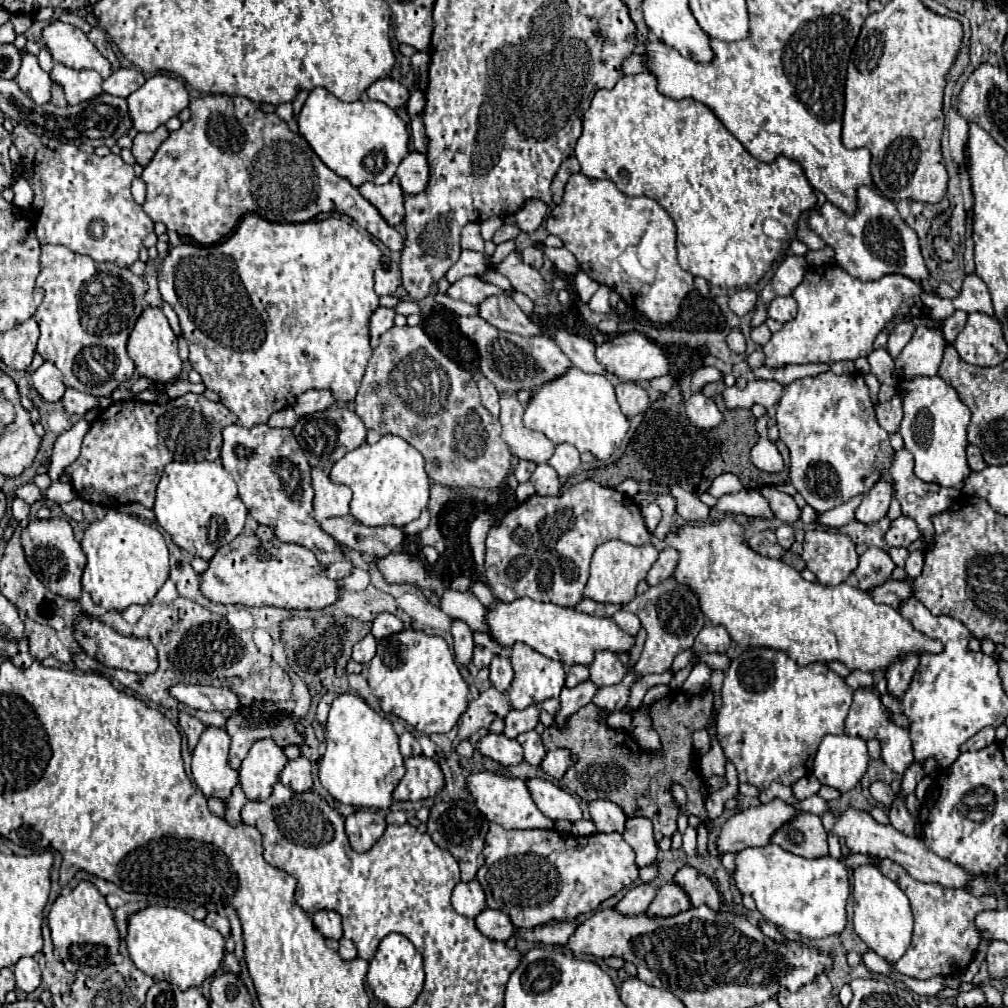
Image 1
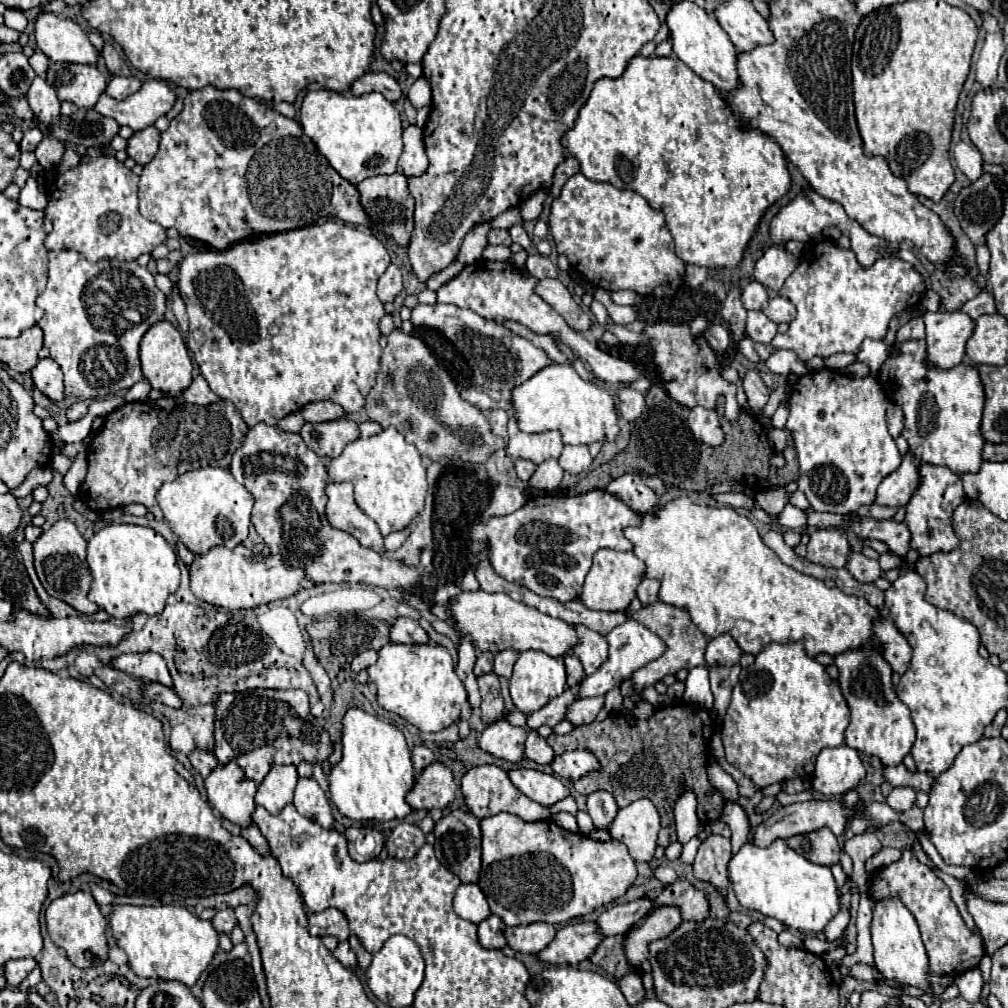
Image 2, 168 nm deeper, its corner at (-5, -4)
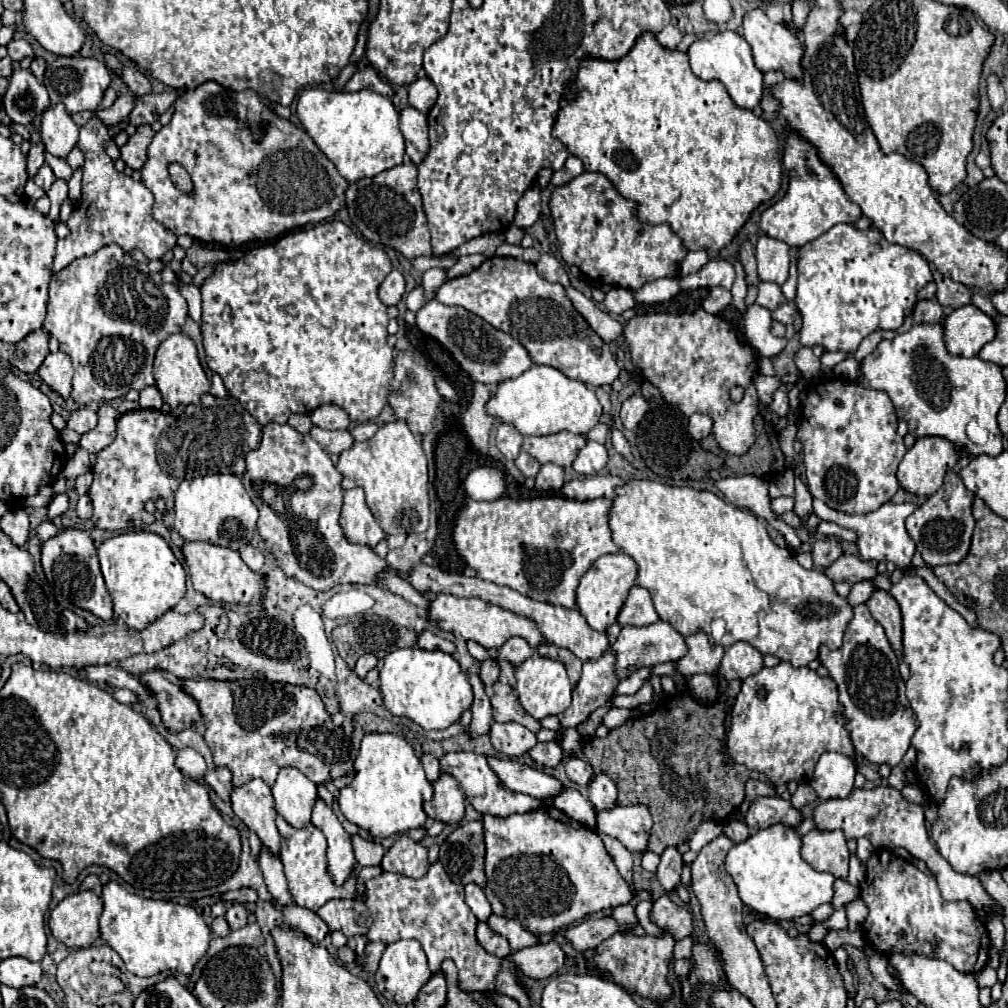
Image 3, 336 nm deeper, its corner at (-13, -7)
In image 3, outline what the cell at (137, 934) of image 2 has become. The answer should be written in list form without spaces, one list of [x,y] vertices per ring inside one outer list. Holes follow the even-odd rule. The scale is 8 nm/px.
[[[118,882],[104,886],[102,900],[104,912],[100,916],[100,936],[120,954],[126,968],[136,976],[146,978],[174,970],[190,978],[198,960],[206,956],[212,930],[192,906],[148,900],[126,892]]]

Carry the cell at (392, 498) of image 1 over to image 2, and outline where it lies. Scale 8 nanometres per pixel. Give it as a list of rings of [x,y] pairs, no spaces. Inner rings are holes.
[[[386,427],[378,435],[366,439],[360,437],[346,445],[342,455],[328,465],[328,477],[336,483],[350,481],[354,485],[356,505],[374,519],[382,535],[402,531],[424,509],[426,469],[418,449],[406,443],[404,435],[394,427]]]

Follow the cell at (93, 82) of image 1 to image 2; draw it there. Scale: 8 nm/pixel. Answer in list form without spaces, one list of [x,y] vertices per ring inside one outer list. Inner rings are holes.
[[[50,63],[46,81],[56,89],[60,101],[72,101],[84,109],[94,107],[106,89],[106,79],[94,65]]]

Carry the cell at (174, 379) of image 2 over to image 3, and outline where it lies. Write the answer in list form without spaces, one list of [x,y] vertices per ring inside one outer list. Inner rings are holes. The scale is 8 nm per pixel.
[[[178,332],[168,336],[156,352],[154,358],[154,378],[156,378],[156,386],[164,398],[166,404],[170,404],[172,408],[176,408],[178,404],[198,404],[200,396],[206,394],[210,390],[210,380],[206,378],[206,372],[198,360],[198,352],[196,352],[196,344],[192,342],[190,336]]]

